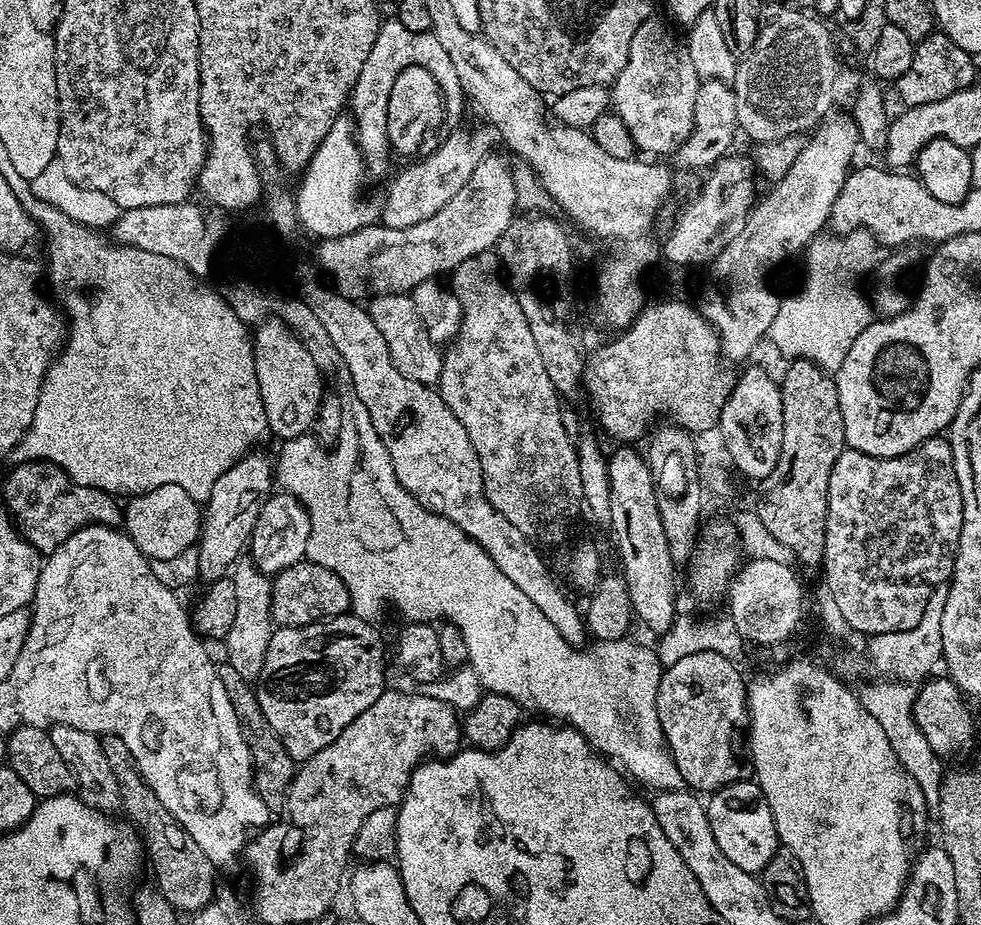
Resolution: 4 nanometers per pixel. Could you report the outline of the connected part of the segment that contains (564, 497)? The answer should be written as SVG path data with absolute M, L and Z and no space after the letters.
M489 250L480 254L474 254L466 258L458 267L450 273L450 287L458 298L462 306L462 322L459 330L456 331L455 340L447 345L446 351L442 356L442 370L438 381L438 391L442 402L450 406L454 418L462 422L466 434L470 434L470 442L478 454L478 462L482 466L484 475L484 493L486 498L506 518L506 522L514 522L522 534L530 538L536 536L548 536L552 532L552 520L572 520L579 512L582 512L584 495L582 494L582 474L578 474L578 454L573 437L568 437L568 428L564 425L564 416L560 413L560 403L562 397L557 392L554 382L550 382L550 374L546 374L546 366L542 366L542 358L538 355L538 346L534 343L534 338L530 334L530 326L526 322L526 314L522 314L522 306L518 306L518 298L514 298L511 288L508 287L507 279L502 271L500 257L495 251Z

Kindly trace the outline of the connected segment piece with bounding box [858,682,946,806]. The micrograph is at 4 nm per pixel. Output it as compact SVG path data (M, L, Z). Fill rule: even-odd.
M876 682L880 684L868 684L864 689L859 689L858 695L862 706L874 714L878 726L890 738L890 746L894 748L894 754L898 754L898 762L908 771L910 778L914 780L924 796L928 806L934 806L940 800L940 784L944 781L946 771L945 761L934 750L930 750L930 742L922 738L918 726L912 717L912 707L916 701L917 689L911 684L903 682Z

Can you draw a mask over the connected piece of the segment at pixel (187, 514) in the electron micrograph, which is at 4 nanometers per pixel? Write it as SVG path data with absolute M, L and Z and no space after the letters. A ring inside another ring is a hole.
M158 486L127 501L122 512L122 528L149 561L174 558L182 550L193 547L200 539L201 505L182 486Z

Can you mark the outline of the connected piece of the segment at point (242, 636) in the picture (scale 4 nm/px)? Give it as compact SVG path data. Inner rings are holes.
M246 558L238 560L233 567L232 581L234 582L235 605L237 613L234 614L233 625L227 632L224 639L226 646L226 662L242 675L242 678L249 682L259 679L262 670L262 663L265 662L266 647L268 647L270 638L274 631L272 622L272 584L271 579L265 574L257 570L256 565Z

